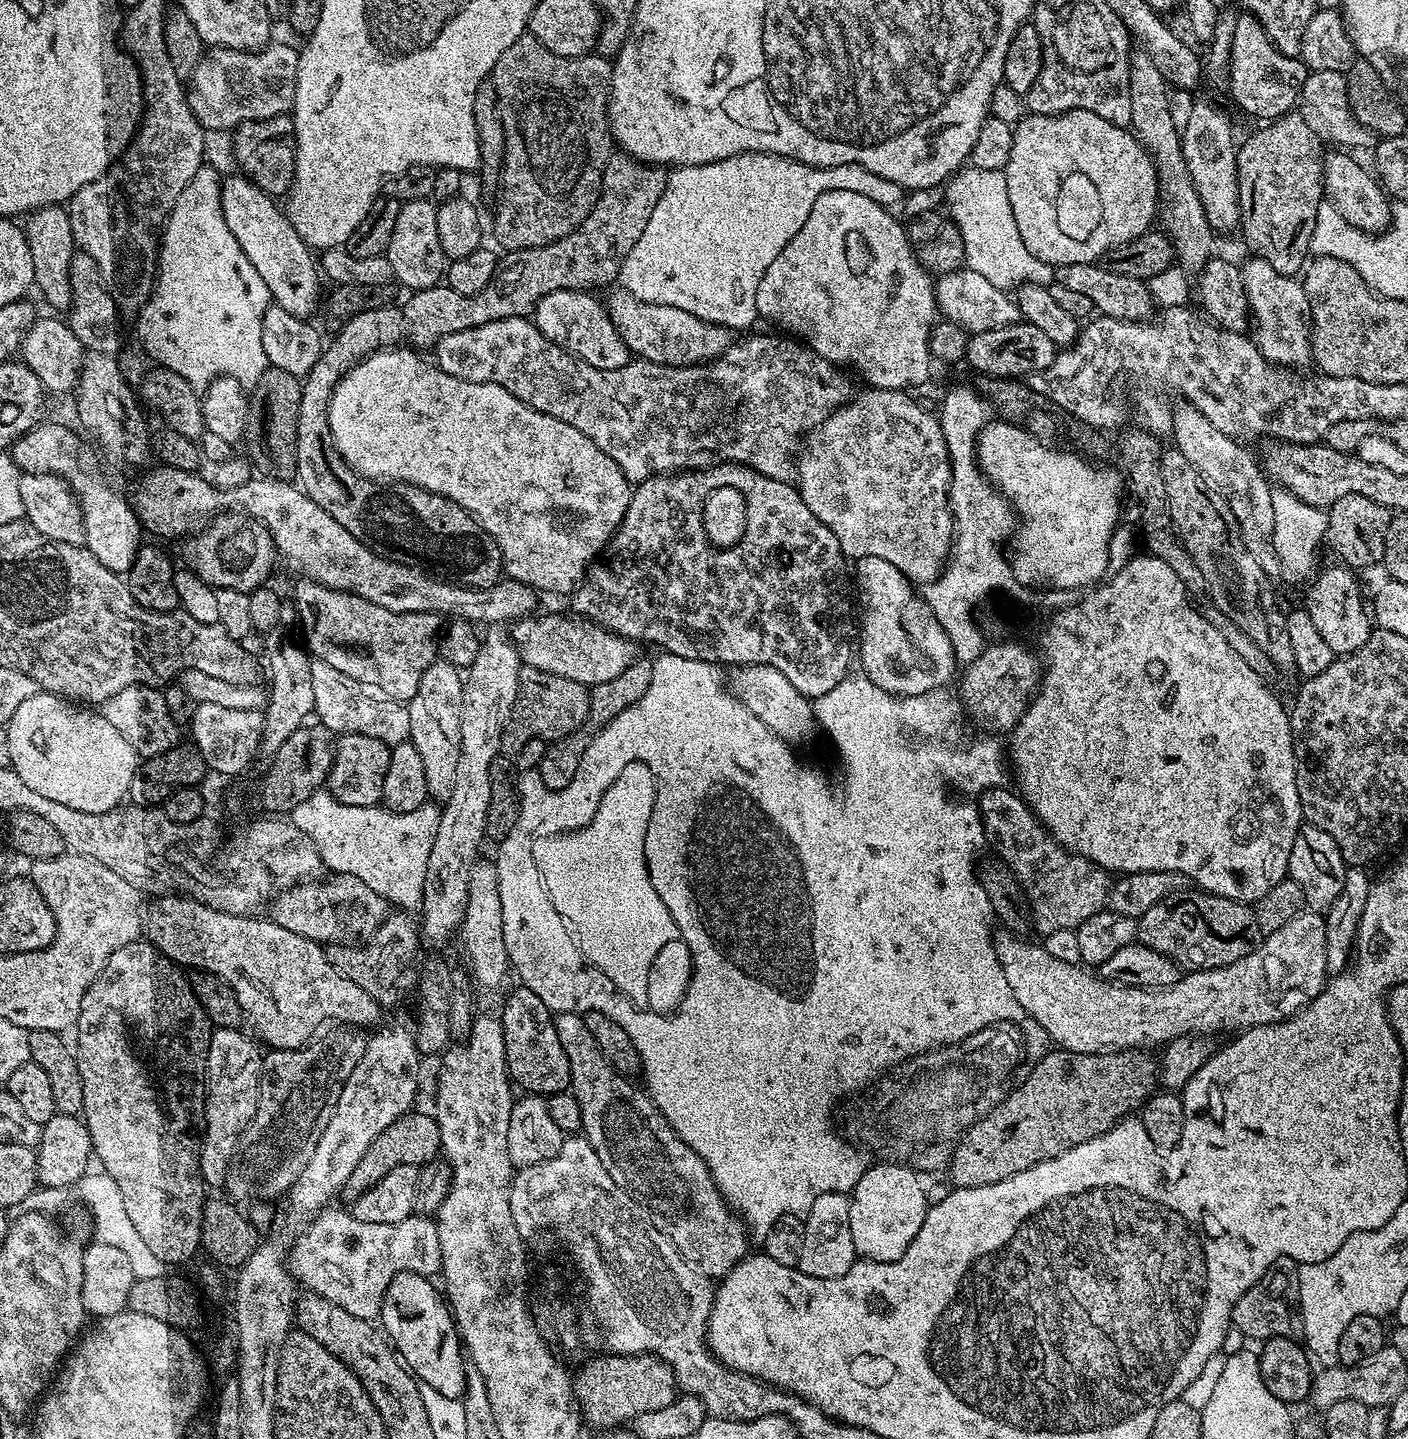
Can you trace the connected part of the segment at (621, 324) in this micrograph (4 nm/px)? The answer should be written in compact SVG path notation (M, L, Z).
M631 290L619 291L609 294L606 307L629 351L639 359L685 368L691 364L701 365L717 360L733 343L733 333L721 324L706 322L686 310L678 310L678 306L658 304L655 300L642 300Z

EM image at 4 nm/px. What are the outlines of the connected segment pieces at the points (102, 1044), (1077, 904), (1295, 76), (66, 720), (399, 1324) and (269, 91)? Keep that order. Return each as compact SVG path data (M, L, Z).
M137 938L131 940L126 946L114 950L110 954L108 965L98 974L98 978L86 990L82 998L82 1010L78 1014L74 1025L76 1044L74 1040L74 1055L78 1074L82 1074L82 1098L84 1110L82 1119L88 1128L92 1139L92 1151L95 1159L100 1159L99 1167L107 1172L114 1182L118 1182L118 1196L126 1205L126 1215L130 1222L134 1222L134 1230L138 1230L138 1238L143 1238L146 1247L162 1258L165 1266L184 1264L197 1251L201 1251L200 1231L202 1230L202 1210L206 1199L206 1185L200 1173L200 1142L202 1125L204 1122L204 1094L206 1091L206 1077L208 1074L208 1043L214 1031L208 1016L202 1010L194 990L188 984L188 976L183 972L181 965L175 964L163 952L152 945L147 939Z
M988 788L980 795L979 804L982 818L988 819L989 831L996 834L1006 854L1004 865L1015 874L1026 894L1037 933L1077 929L1082 922L1086 922L1086 918L1105 911L1113 877L1094 861L1063 848L1033 814L1027 802L1020 804L1006 792Z
M1241 11L1236 17L1230 62L1226 85L1232 91L1232 100L1246 115L1260 120L1256 122L1274 121L1297 107L1309 69L1295 55L1278 50L1252 12Z
M37 690L28 696L14 710L14 714L6 725L10 744L10 767L26 782L26 786L45 798L54 802L62 802L62 806L70 806L73 810L82 810L82 814L102 814L111 808L121 807L128 795L128 787L138 767L135 750L106 722L99 711L79 703L65 700L52 692Z
M413 1272L398 1274L386 1290L378 1320L396 1355L417 1381L438 1390L443 1397L461 1399L468 1373L466 1353L447 1299L432 1283L429 1277Z
M276 42L256 51L209 47L197 60L200 61L192 72L192 88L196 92L191 88L186 99L201 128L227 133L251 120L291 113L300 61L295 47Z

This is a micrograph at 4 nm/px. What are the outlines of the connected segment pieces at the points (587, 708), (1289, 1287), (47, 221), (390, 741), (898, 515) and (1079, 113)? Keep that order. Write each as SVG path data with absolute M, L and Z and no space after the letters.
M521 667L517 698L502 730L500 752L514 758L531 739L555 742L579 733L583 729L580 727L589 723L591 711L592 698L585 685L570 682L570 678L546 674L542 670Z
M1289 1256L1278 1258L1262 1274L1262 1278L1258 1278L1258 1282L1254 1282L1254 1286L1250 1286L1250 1290L1246 1290L1238 1302L1234 1302L1231 1327L1242 1330L1245 1341L1248 1342L1263 1342L1270 1338L1299 1341L1303 1337L1300 1274L1295 1260Z
M47 204L45 208L38 208L35 212L27 213L22 227L30 246L30 259L34 261L32 283L35 291L38 290L44 295L45 302L52 307L49 309L60 314L67 313L68 307L72 305L70 262L73 254L78 251L74 230L70 226L67 207Z
M318 659L312 660L310 683L314 686L315 719L333 734L366 734L366 738L378 738L378 742L386 742L390 746L408 740L410 714L405 701L394 699L386 694L386 690L358 682Z
M865 387L865 392L857 391L848 403L841 408L830 413L822 423L817 424L803 437L802 447L794 460L794 476L797 476L798 487L802 502L810 506L810 512L822 522L838 538L842 546L845 557L859 558L862 556L873 556L874 558L886 558L902 574L913 582L927 582L936 579L944 571L945 564L948 563L948 555L952 552L952 541L954 539L954 521L952 510L948 502L948 486L952 483L952 463L948 457L948 447L946 438L942 434L937 413L927 412L920 404L915 404L911 400L907 391L899 388L874 388Z
M1070 110L1057 116L1025 115L1024 119L1012 129L1014 144L1010 146L1010 162L1002 169L1006 178L1006 194L1010 194L1010 210L1014 210L1014 222L1018 222L1018 234L1022 234L1022 242L1026 242L1026 250L1034 254L1044 264L1059 266L1074 262L1097 263L1114 246L1122 242L1130 242L1153 227L1158 216L1158 197L1160 188L1156 185L1156 168L1147 150L1128 128L1114 126L1114 122L1106 122L1106 118L1098 118L1098 114L1090 114L1090 110Z

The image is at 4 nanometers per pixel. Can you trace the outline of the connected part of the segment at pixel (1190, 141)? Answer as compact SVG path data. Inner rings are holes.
M1198 100L1190 108L1186 124L1181 129L1183 158L1192 176L1196 193L1203 202L1207 221L1213 231L1226 232L1239 225L1240 195L1237 178L1237 143L1229 116L1216 104Z

